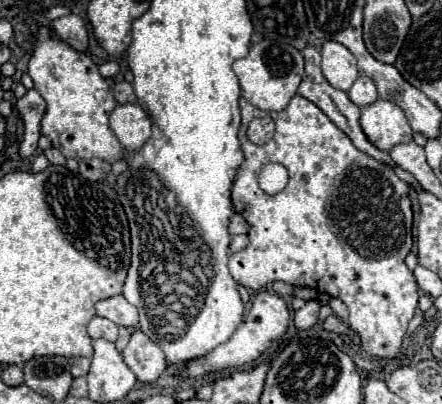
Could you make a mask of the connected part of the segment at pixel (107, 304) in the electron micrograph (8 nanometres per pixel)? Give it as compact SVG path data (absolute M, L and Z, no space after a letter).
M120 294L100 300L96 304L96 314L112 320L116 326L124 326L124 328L138 326L138 310Z

